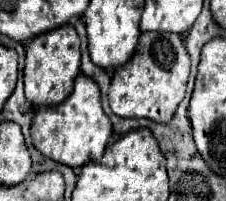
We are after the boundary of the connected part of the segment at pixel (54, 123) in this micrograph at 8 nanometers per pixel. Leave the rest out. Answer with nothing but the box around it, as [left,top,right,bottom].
[32,74,112,170]

